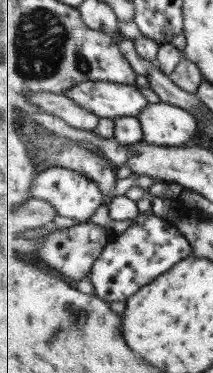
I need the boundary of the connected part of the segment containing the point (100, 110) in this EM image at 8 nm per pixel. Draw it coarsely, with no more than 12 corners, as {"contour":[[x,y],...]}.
{"contour":[[86,81],[64,94],[99,117],[138,117],[139,87]]}

